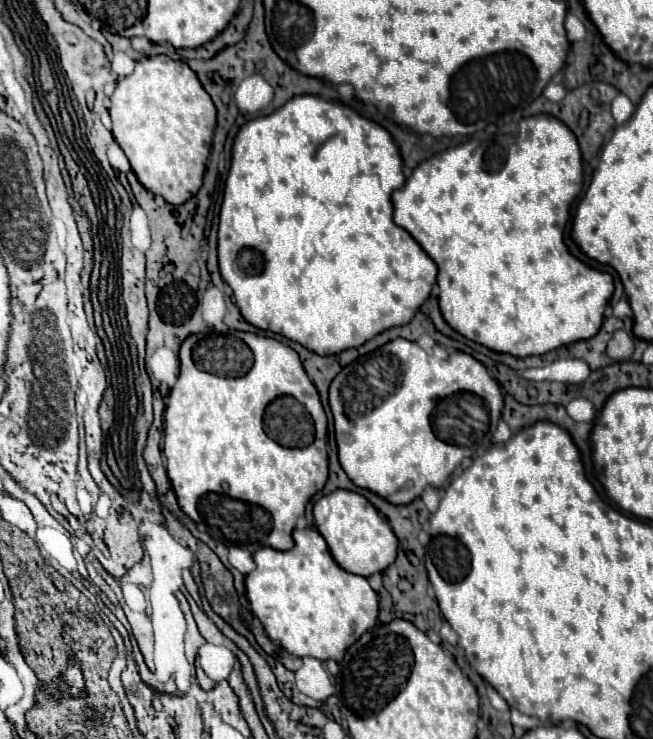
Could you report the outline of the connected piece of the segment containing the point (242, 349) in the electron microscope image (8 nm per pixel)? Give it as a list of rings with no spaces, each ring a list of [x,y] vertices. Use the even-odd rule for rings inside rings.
[[[229,331],[229,333],[197,333],[187,337],[183,341],[181,351],[181,373],[171,389],[167,409],[165,409],[165,441],[163,441],[163,455],[165,455],[165,465],[167,465],[167,475],[171,479],[171,485],[177,493],[181,509],[199,525],[199,529],[207,531],[215,541],[231,547],[247,547],[249,551],[257,551],[257,547],[275,547],[279,551],[287,551],[293,547],[293,529],[299,519],[299,515],[305,513],[305,505],[309,499],[319,491],[319,485],[323,489],[327,481],[327,415],[323,411],[319,393],[313,385],[313,381],[307,377],[297,351],[291,347],[279,343],[277,339],[271,337],[261,337],[255,333],[245,333],[245,331]],[[191,509],[197,509],[197,515],[191,515]]]

